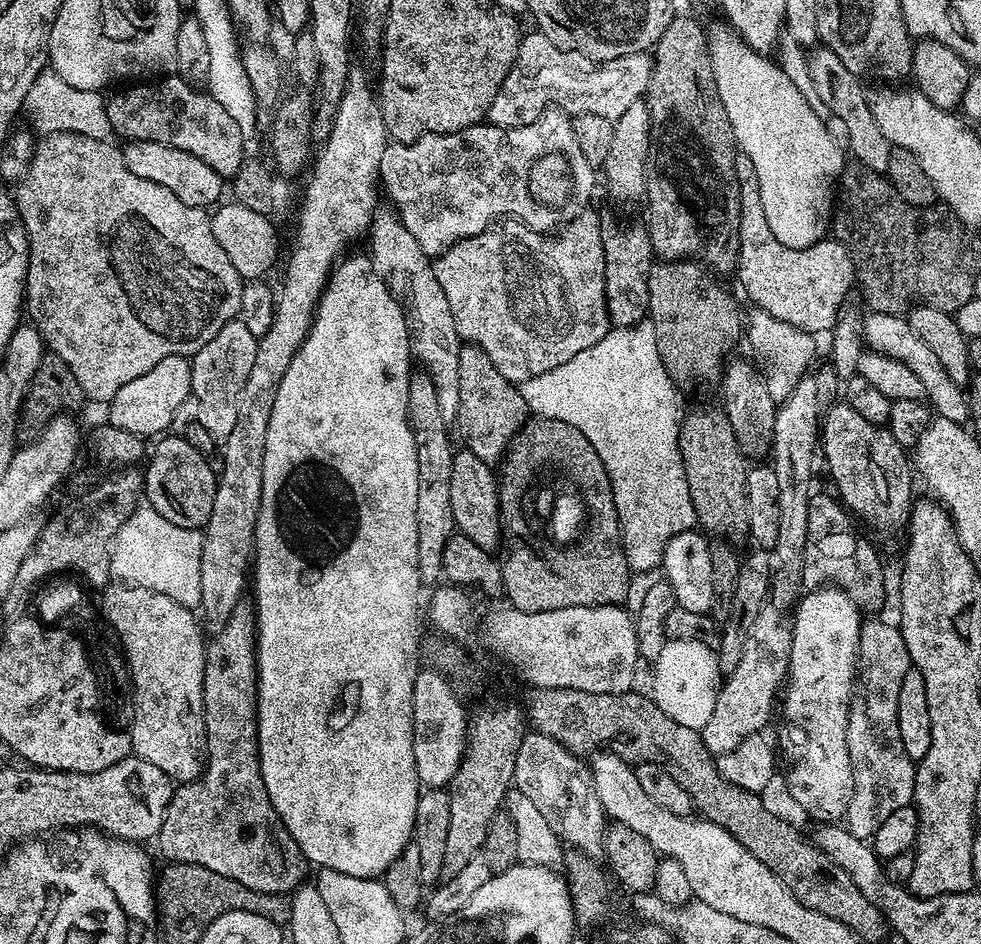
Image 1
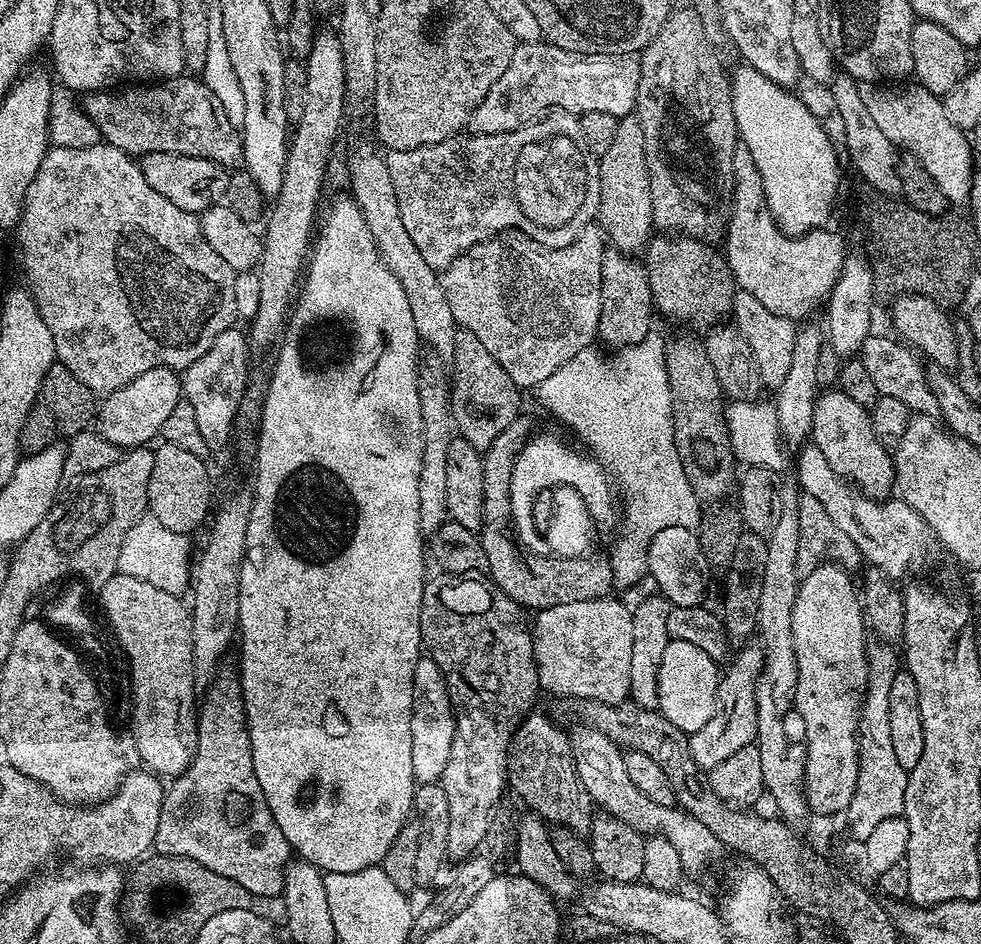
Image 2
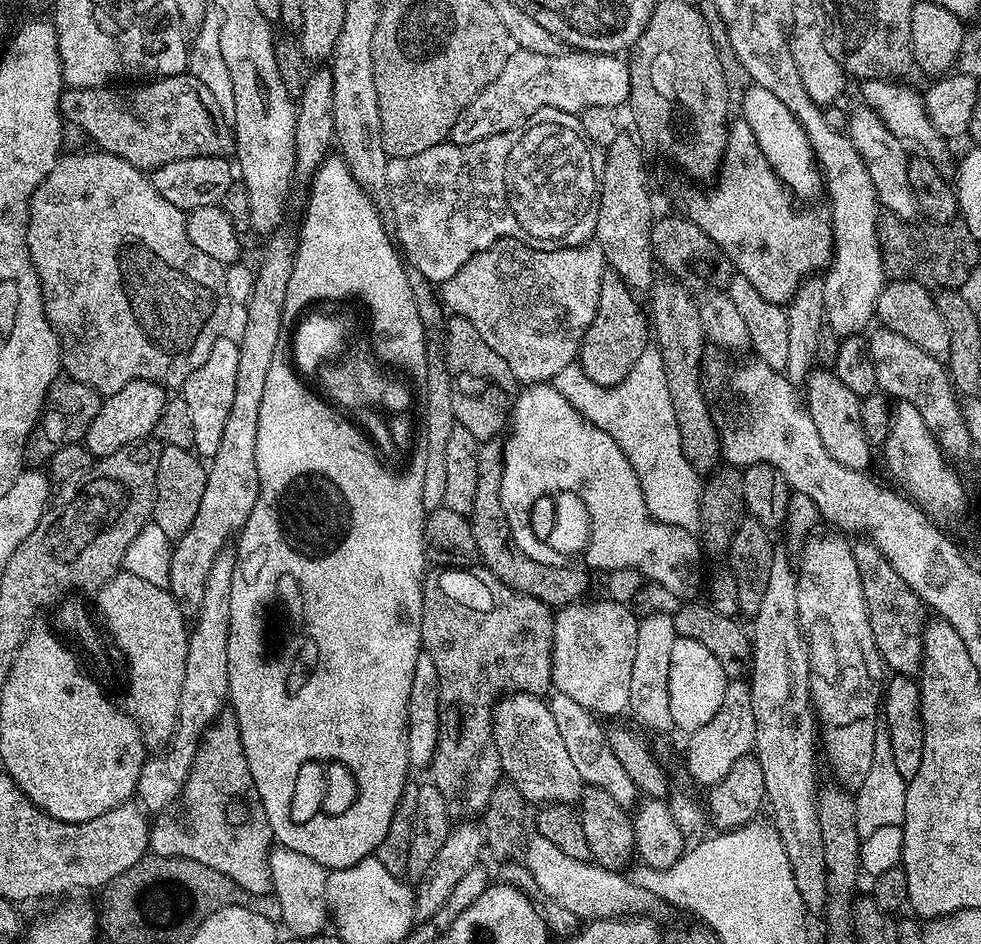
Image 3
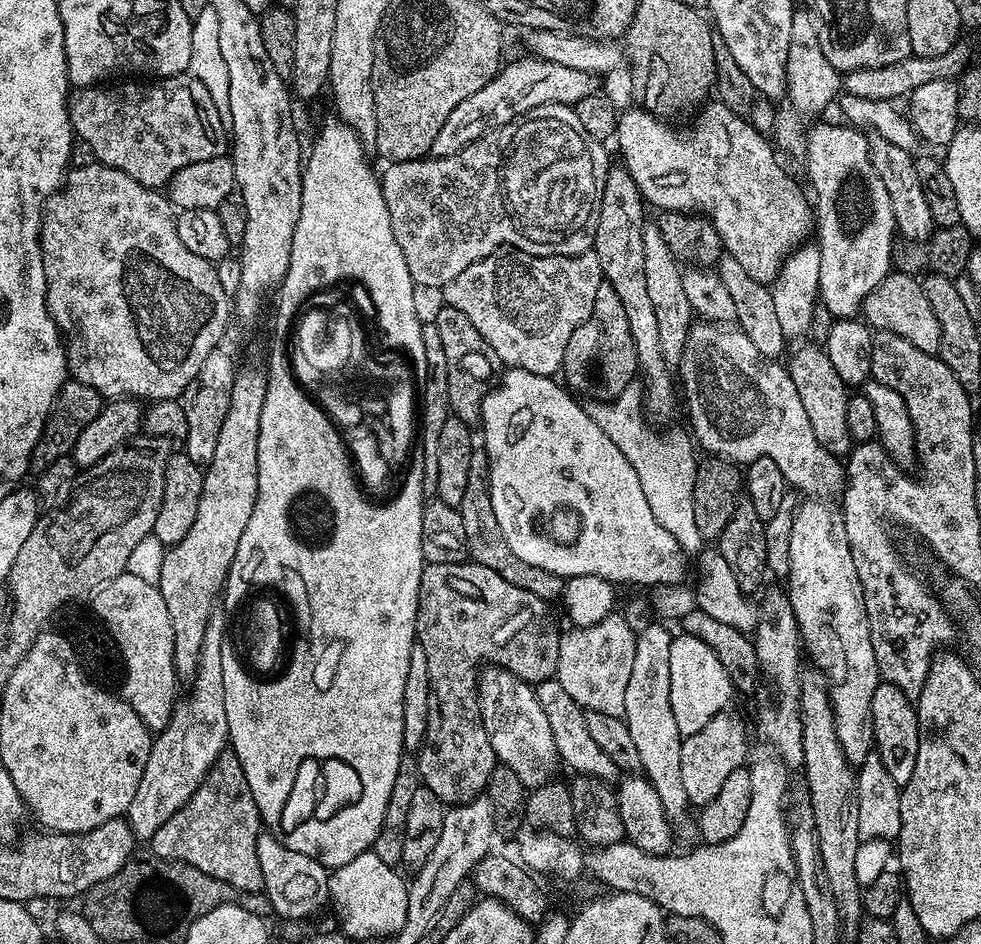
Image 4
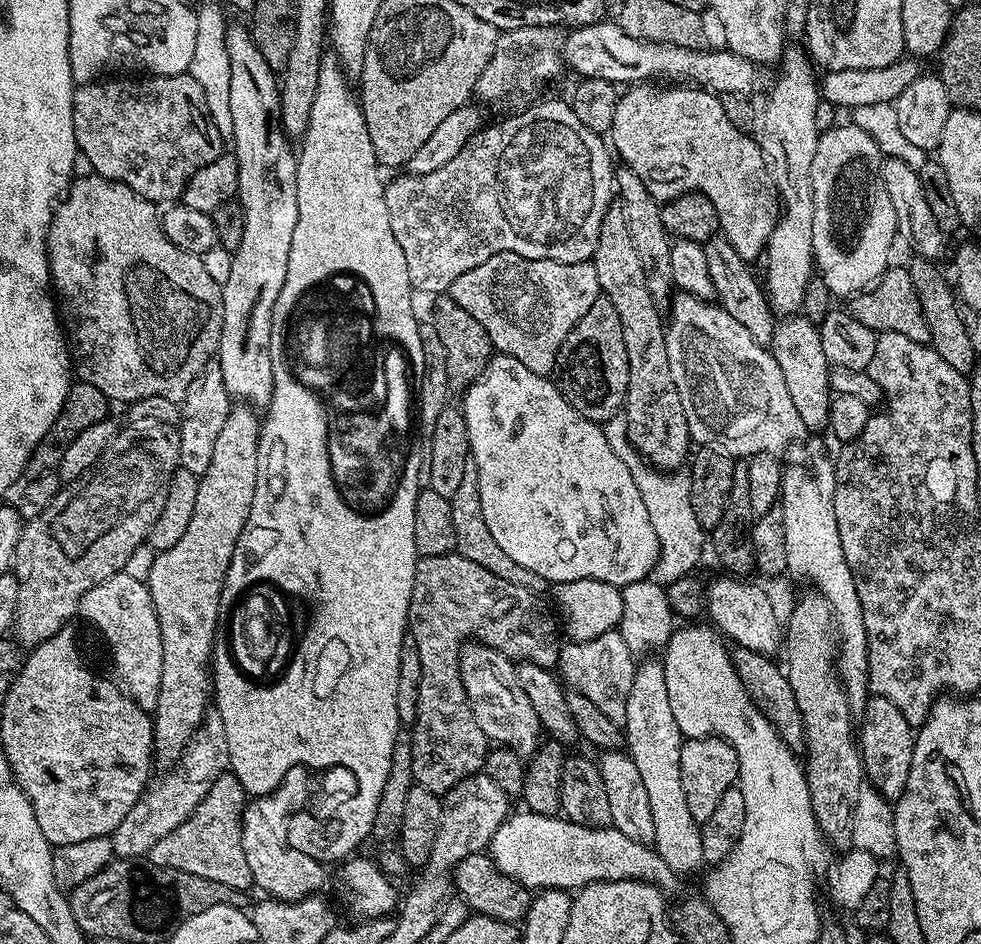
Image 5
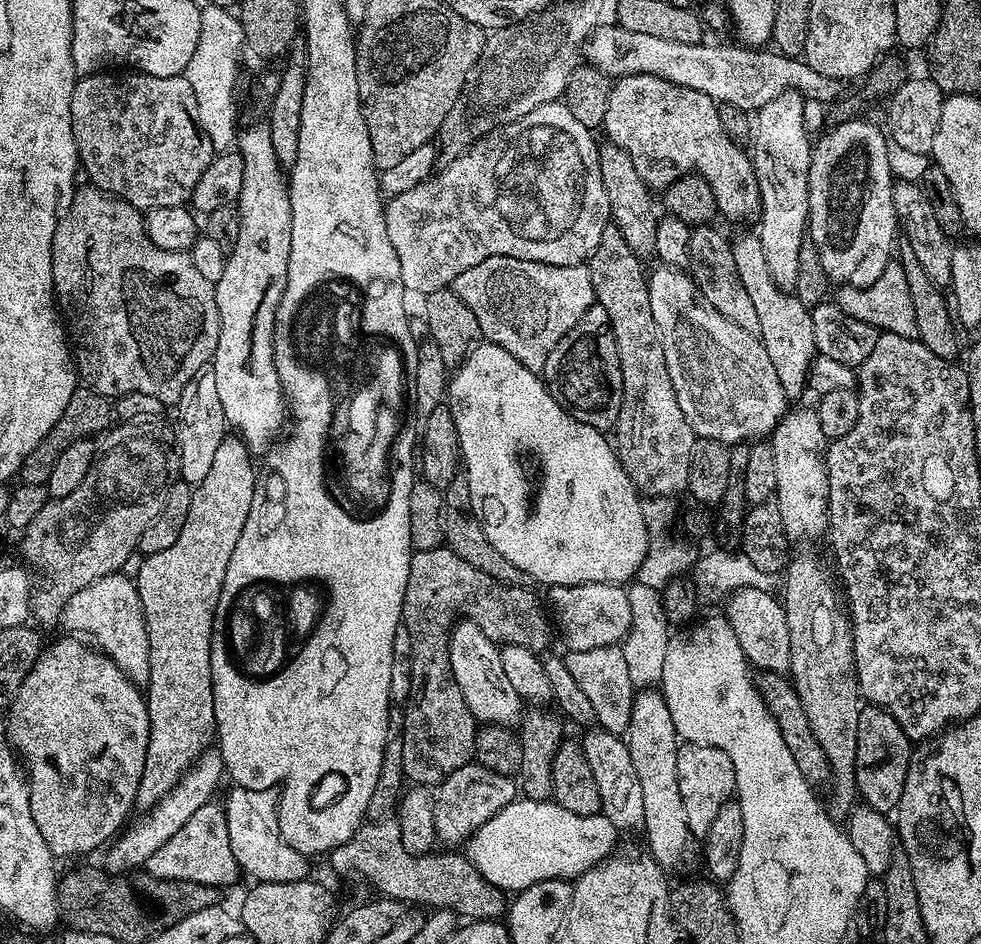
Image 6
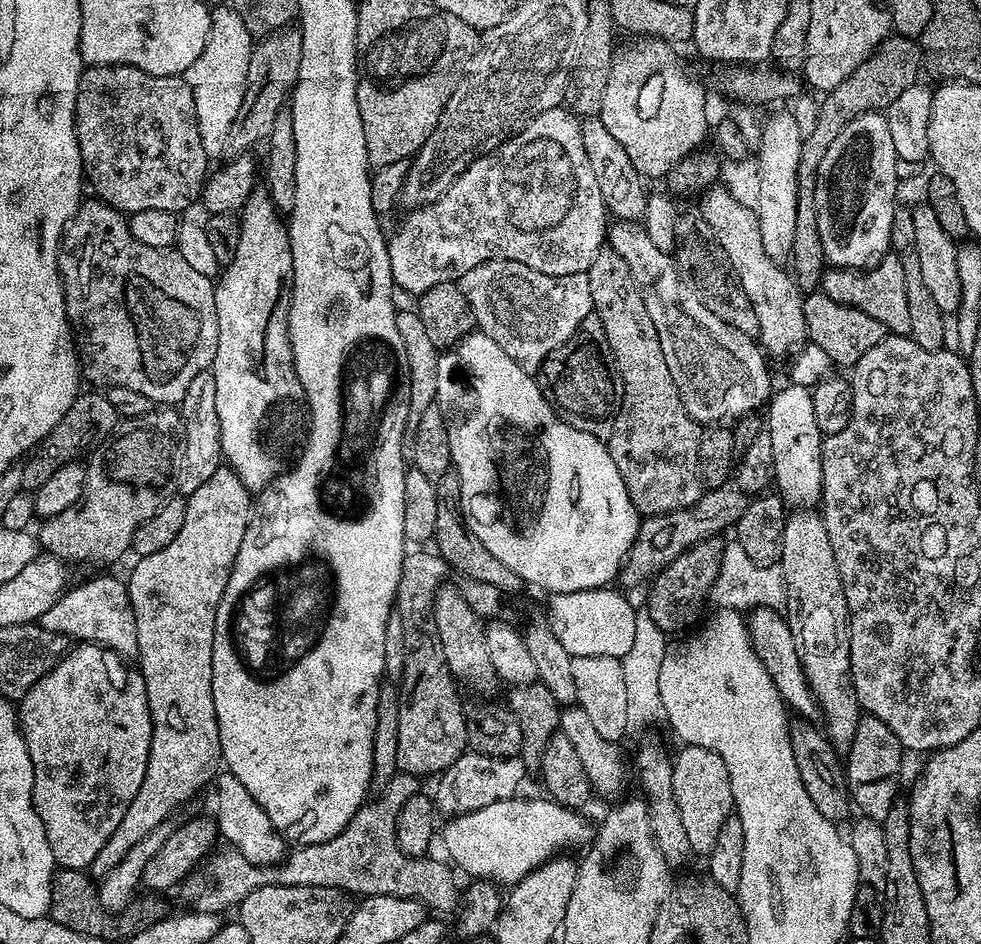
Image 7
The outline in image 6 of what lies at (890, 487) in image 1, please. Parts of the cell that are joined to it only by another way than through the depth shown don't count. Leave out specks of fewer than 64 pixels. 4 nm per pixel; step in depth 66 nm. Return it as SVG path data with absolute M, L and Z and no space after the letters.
M755 231L744 232L737 240L731 241L732 253L734 254L734 266L738 266L738 278L742 278L742 286L746 286L746 294L754 305L758 314L758 326L760 327L760 345L770 354L770 363L774 365L774 371L778 373L778 382L782 382L782 390L788 397L796 398L808 388L808 374L812 371L812 361L818 353L814 342L814 322L811 311L798 302L798 298L791 291L785 290L774 282L769 267L766 266L766 257L762 255L762 242Z

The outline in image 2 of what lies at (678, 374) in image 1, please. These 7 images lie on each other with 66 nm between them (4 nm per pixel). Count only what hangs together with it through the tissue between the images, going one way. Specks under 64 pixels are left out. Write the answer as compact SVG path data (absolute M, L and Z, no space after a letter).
M656 234L649 239L642 252L642 263L648 270L648 281L652 291L652 302L657 313L680 324L693 324L707 330L721 323L732 311L732 299L738 291L736 279L728 265L725 253L719 247L679 234Z

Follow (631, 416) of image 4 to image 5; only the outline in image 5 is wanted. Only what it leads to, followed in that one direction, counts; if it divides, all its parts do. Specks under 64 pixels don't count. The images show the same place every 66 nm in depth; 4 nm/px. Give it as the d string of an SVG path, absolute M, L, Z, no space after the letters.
M617 414L610 420L603 421L606 442L610 442L610 450L626 462L630 474L634 478L634 486L638 486L638 494L642 494L642 502L646 502L646 514L650 514L650 526L654 526L654 532L660 543L660 562L652 570L651 579L657 580L659 584L665 586L677 582L684 576L693 575L697 570L696 563L704 556L704 544L706 548L706 532L700 527L698 518L694 514L694 506L690 506L690 478L688 472L684 470L657 470L637 452L636 447L630 442L628 437L628 421L623 415Z

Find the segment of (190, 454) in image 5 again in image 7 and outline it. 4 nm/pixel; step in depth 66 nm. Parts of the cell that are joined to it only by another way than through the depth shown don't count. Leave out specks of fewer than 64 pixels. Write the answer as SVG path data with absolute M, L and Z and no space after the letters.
M211 370L197 374L191 380L189 389L178 405L178 418L182 441L180 456L183 461L188 460L188 468L181 467L175 473L174 488L179 495L186 498L191 492L198 490L198 486L202 486L202 482L206 482L206 478L210 478L210 474L214 474L222 464L221 426L218 423L214 374Z

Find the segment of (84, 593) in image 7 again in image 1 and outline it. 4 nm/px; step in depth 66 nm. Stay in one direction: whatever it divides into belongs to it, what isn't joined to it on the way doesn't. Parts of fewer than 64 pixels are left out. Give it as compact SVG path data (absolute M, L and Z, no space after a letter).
M116 582L104 591L103 617L116 632L132 671L132 752L158 766L173 782L197 780L206 759L202 702L206 636L201 621L192 617L193 609L155 590Z

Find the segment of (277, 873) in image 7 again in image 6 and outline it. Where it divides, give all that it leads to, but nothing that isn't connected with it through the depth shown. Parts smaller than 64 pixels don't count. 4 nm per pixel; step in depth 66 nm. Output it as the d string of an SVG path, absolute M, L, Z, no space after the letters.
M389 814L383 818L372 818L360 825L360 829L351 836L342 846L338 846L330 854L332 868L340 876L349 876L352 880L365 880L372 888L377 888L381 897L389 900L398 900L405 905L425 904L425 909L448 908L455 912L457 917L473 920L499 921L506 912L506 896L500 889L495 888L477 868L469 862L467 855L455 856L455 851L444 850L441 856L429 854L415 856L402 846L402 830L398 830L395 815Z

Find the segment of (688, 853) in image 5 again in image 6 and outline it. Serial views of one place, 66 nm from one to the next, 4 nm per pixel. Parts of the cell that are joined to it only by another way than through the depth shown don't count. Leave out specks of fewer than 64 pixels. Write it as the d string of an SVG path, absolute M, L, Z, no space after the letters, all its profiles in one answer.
M641 689L633 695L626 743L642 787L642 832L646 834L649 855L667 873L689 875L701 863L702 846L683 813L682 796L678 792L677 750L680 744L669 707L659 689Z

